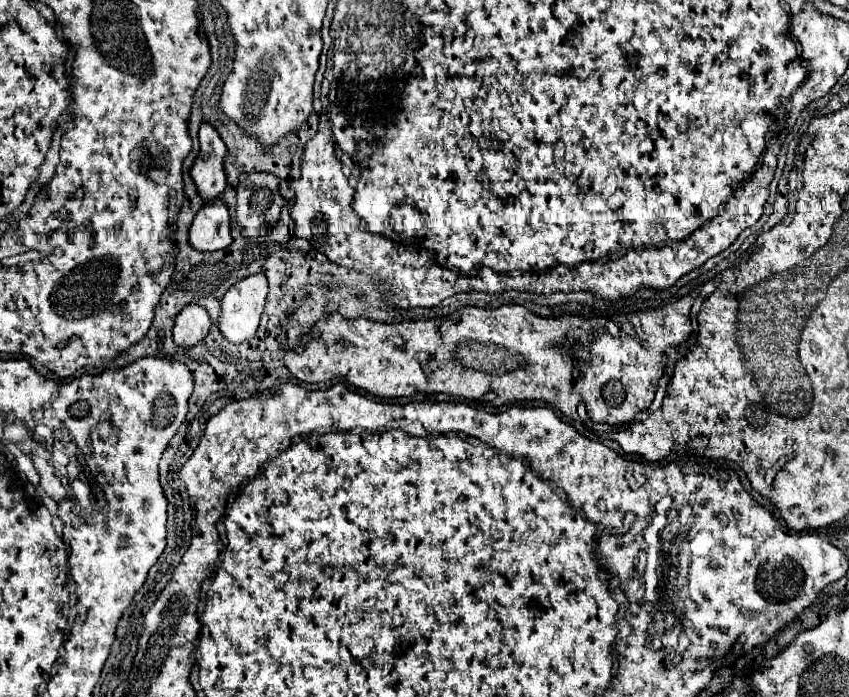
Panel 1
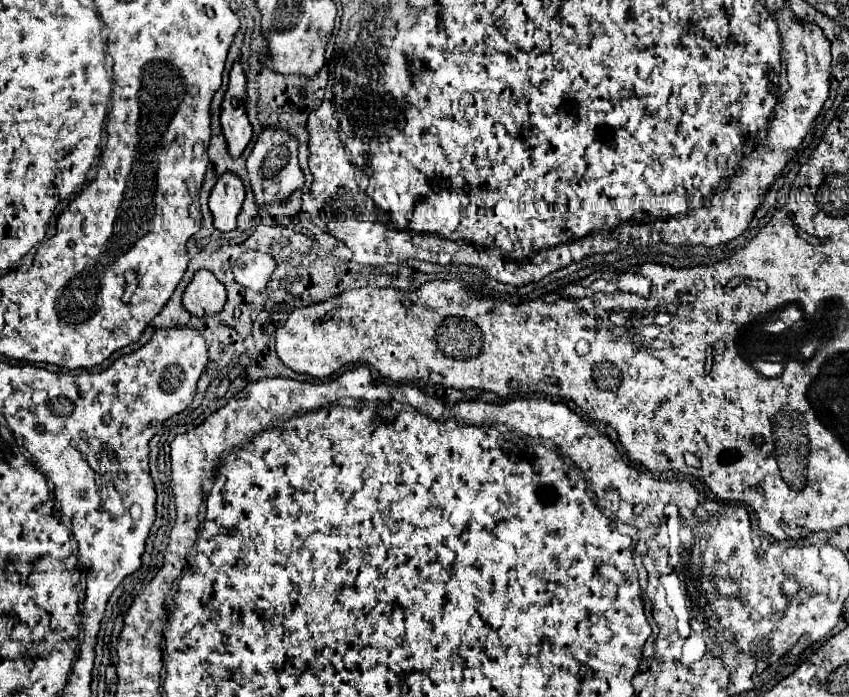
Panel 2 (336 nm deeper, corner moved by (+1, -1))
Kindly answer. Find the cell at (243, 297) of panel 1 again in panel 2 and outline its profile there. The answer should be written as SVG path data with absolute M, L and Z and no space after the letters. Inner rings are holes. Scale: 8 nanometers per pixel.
M250 250L242 254L234 264L234 278L240 286L250 288L254 292L262 292L276 268L276 262L272 256Z

